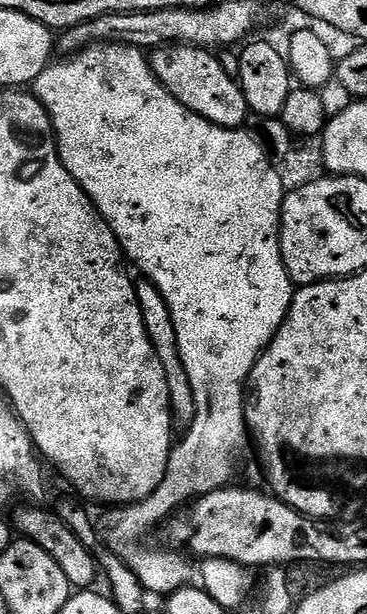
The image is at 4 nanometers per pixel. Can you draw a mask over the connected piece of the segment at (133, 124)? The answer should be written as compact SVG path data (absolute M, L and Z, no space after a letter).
M99 42L96 43L94 46L88 46L72 55L70 58L63 58L67 60L63 60L58 64L58 62L52 62L48 64L46 72L41 73L39 75L39 79L35 81L33 85L33 92L34 95L39 97L40 102L42 104L47 105L47 113L49 114L49 118L51 119L51 125L53 126L53 130L55 131L55 144L59 148L59 157L61 158L61 162L65 166L65 170L69 170L69 174L73 174L73 178L76 180L77 183L81 186L81 190L85 190L85 194L88 198L93 202L93 206L98 210L101 215L103 216L103 221L105 221L109 227L111 228L111 233L115 236L116 240L119 242L119 246L124 257L127 256L129 259L132 260L133 263L136 264L137 267L140 268L142 275L146 277L146 279L150 280L152 283L155 284L157 290L160 291L161 297L164 298L165 302L168 303L169 314L172 315L173 325L176 326L177 330L177 346L180 347L180 360L184 364L185 374L188 375L189 386L192 387L192 394L193 394L193 402L196 404L196 416L193 418L191 422L191 427L182 433L181 438L183 441L176 443L171 450L171 457L169 458L169 462L167 463L167 473L165 474L165 478L161 482L161 486L157 486L157 490L153 490L153 494L149 497L148 500L142 500L141 502L137 502L136 504L124 504L122 506L111 506L106 509L107 512L104 514L103 517L97 520L97 527L98 527L98 534L100 539L106 544L108 550L113 554L117 554L123 561L129 565L129 567L133 570L133 574L137 574L137 578L143 584L144 589L148 593L151 592L163 592L162 594L170 594L176 592L178 588L184 587L188 583L187 580L191 576L191 568L189 565L186 564L185 561L182 560L179 556L174 556L171 552L146 552L143 549L143 544L139 539L142 536L147 535L151 528L155 527L157 524L161 523L163 519L166 518L167 515L170 514L174 508L179 508L182 506L183 503L186 505L188 502L194 502L199 499L201 496L208 496L210 492L216 492L218 488L226 488L228 485L232 483L231 475L235 472L235 459L239 456L239 451L242 450L243 447L247 444L247 428L249 432L249 416L248 413L245 411L243 412L243 400L245 404L245 393L248 391L249 388L249 381L251 379L251 371L255 368L255 364L259 361L259 355L265 351L266 348L273 342L273 338L277 334L277 330L281 330L281 326L285 322L285 318L289 314L289 310L291 309L291 303L293 302L293 298L295 297L295 293L297 291L296 285L292 284L291 282L291 275L287 273L287 267L285 266L285 262L283 261L283 255L281 254L281 242L279 241L279 219L283 217L283 197L285 195L285 187L283 188L283 180L279 177L280 169L276 167L276 165L271 164L269 162L269 158L265 158L265 150L261 150L261 146L257 146L257 142L251 137L250 131L247 130L236 130L234 128L222 128L221 126L217 126L213 122L209 122L205 118L201 118L197 115L196 112L193 110L189 110L184 106L181 102L177 102L177 98L173 98L173 94L169 94L169 90L165 90L165 86L155 77L155 71L151 68L150 59L145 55L144 49L141 48L128 48L126 44L113 44L110 42Z

